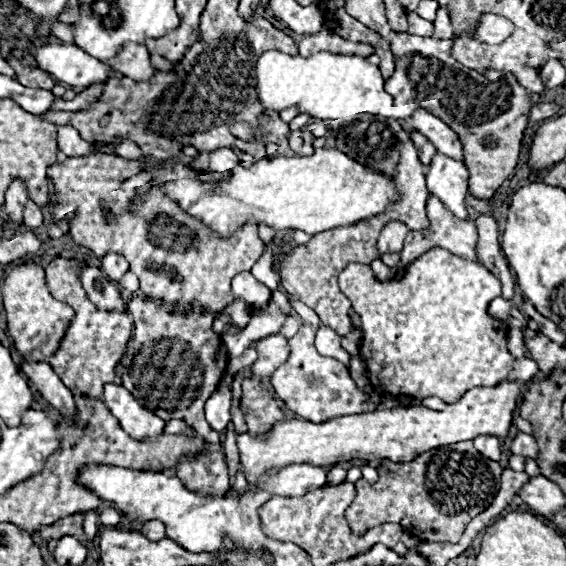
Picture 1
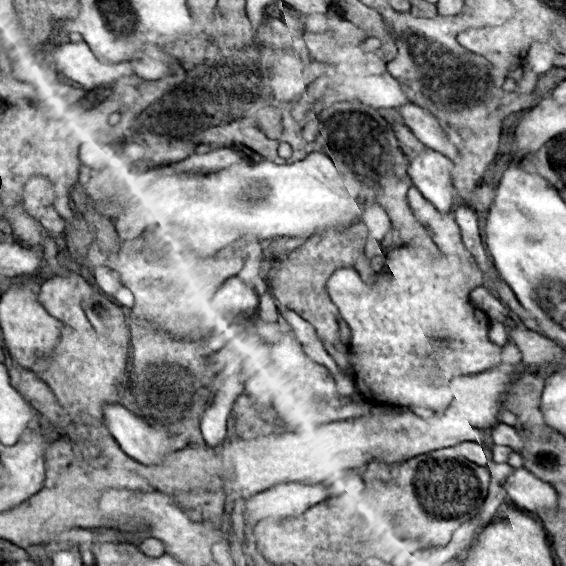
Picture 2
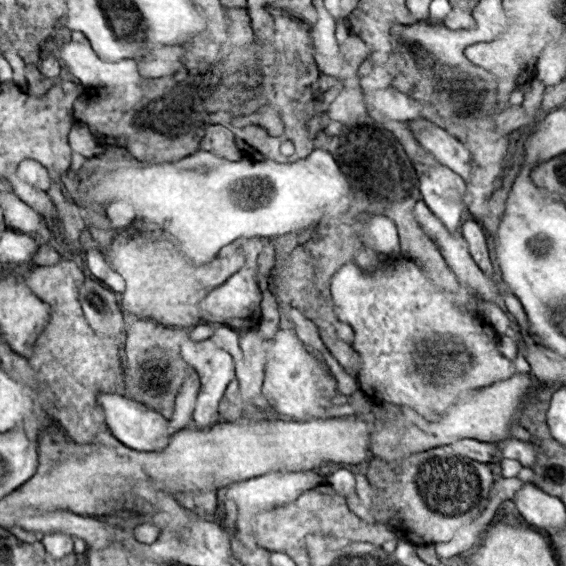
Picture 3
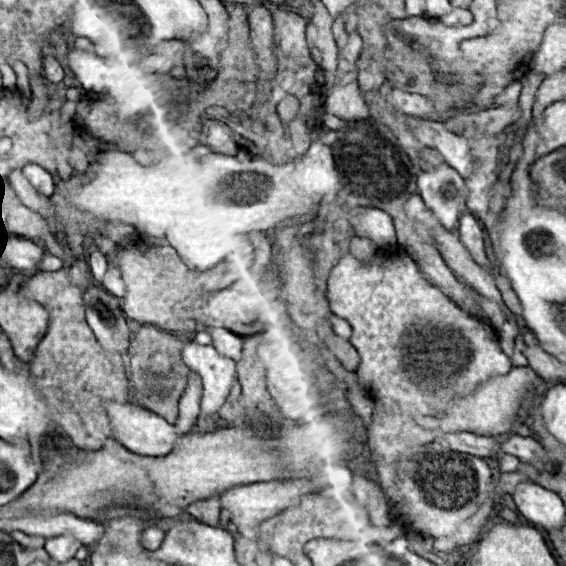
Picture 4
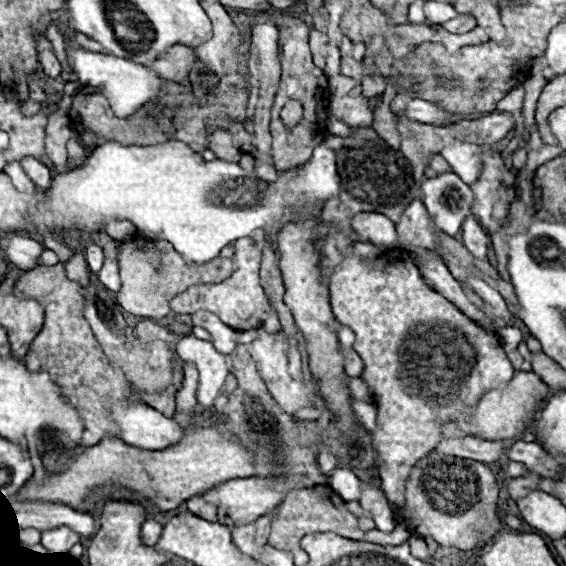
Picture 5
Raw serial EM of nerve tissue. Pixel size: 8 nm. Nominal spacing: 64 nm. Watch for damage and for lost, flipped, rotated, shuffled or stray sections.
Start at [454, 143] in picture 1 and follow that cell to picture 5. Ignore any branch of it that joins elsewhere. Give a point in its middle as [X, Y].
[467, 159]

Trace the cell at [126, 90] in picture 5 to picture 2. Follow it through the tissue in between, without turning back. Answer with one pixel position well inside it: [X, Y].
[77, 61]

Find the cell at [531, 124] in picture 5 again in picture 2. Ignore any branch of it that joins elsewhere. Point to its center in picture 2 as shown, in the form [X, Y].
[532, 234]

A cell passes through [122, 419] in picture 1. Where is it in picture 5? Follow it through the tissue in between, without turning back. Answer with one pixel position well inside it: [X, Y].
[141, 426]

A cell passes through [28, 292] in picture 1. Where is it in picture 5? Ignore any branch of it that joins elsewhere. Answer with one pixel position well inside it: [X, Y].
[23, 317]

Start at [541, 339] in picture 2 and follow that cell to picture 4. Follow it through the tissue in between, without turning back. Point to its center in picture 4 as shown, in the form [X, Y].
[548, 368]

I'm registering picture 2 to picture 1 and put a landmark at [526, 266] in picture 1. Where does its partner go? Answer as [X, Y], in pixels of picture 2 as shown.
[507, 256]

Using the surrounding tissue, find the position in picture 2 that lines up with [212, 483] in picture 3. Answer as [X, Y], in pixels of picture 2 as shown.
[220, 497]

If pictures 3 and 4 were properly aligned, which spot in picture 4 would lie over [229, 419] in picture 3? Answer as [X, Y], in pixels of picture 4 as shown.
[232, 425]

